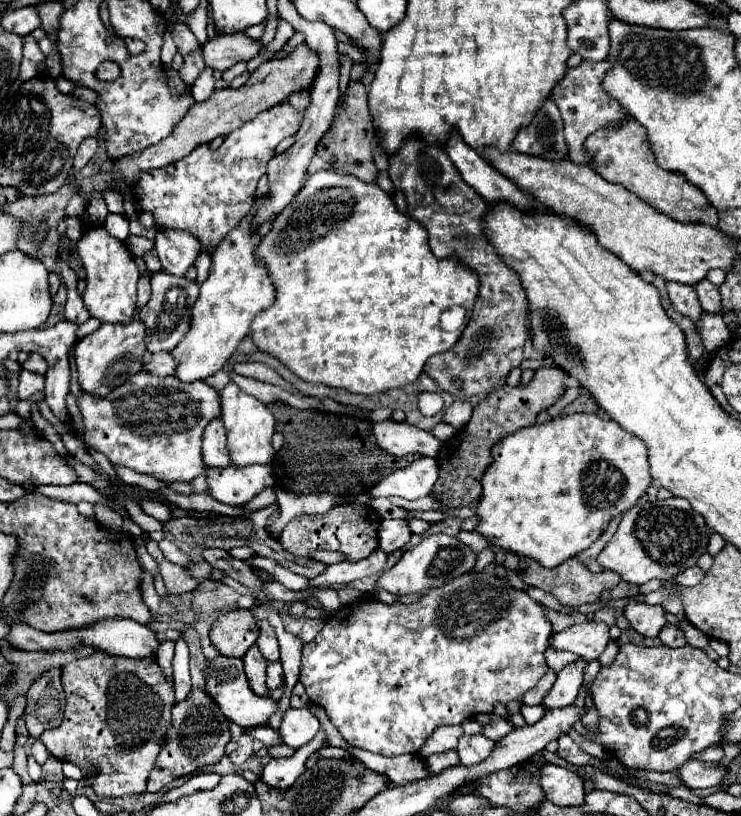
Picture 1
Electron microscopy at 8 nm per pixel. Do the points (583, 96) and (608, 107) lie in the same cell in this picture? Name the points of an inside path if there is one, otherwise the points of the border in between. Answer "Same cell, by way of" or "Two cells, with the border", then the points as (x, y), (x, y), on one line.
Same cell, by way of (600, 99)

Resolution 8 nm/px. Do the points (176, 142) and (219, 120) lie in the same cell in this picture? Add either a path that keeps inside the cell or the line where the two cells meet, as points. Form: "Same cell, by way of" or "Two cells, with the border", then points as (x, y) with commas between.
Same cell, by way of (199, 134)

